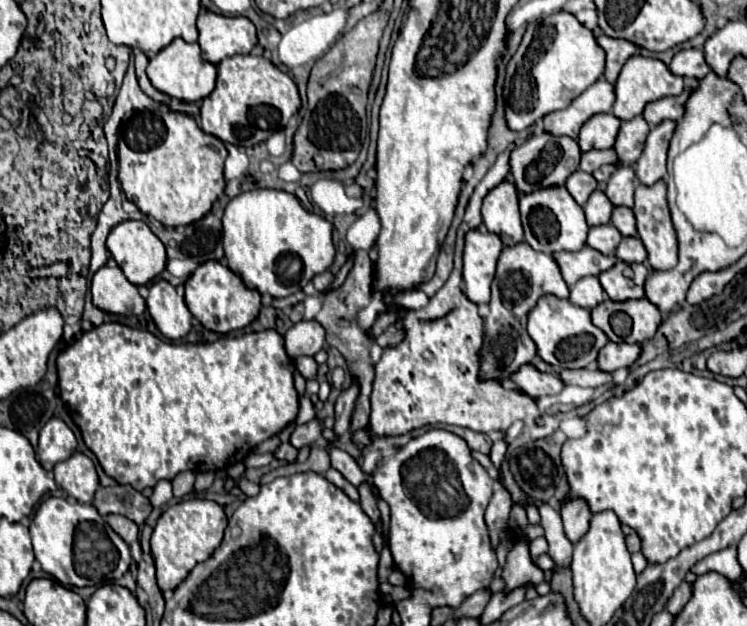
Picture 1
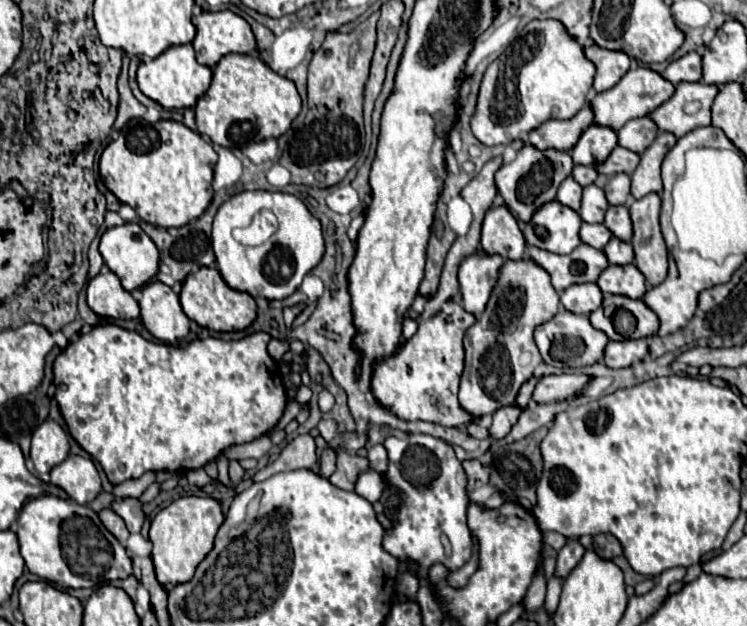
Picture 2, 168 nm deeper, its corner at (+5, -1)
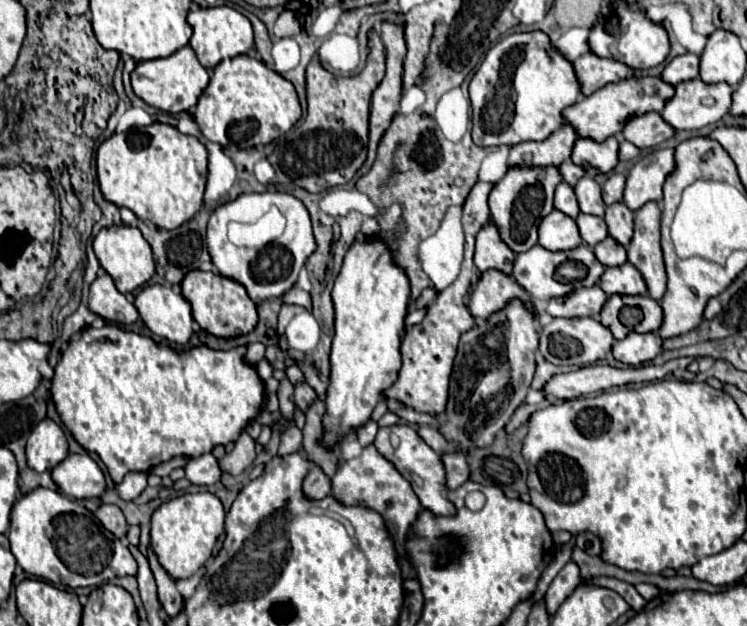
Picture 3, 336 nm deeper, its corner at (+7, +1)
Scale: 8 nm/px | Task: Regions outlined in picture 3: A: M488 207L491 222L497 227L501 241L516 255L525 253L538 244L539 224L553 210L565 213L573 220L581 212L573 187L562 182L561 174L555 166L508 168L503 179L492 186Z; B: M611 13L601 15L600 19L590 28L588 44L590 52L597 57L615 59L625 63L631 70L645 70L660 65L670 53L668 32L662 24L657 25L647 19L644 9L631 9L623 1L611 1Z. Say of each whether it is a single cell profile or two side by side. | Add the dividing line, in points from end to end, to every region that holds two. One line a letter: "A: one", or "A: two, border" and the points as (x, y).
A: two, border (562, 182), (553, 192), (554, 209)
B: one

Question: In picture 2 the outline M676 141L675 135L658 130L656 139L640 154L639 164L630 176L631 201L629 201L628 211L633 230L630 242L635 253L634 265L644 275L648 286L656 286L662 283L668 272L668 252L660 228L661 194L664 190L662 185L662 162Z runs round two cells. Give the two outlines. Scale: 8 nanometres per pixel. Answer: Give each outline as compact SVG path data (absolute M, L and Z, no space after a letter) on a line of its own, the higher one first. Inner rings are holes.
M658 130L656 139L640 154L639 164L631 174L631 199L641 199L648 193L662 194L662 162L677 138L667 131Z
M655 192L648 193L641 199L631 199L628 205L633 230L630 242L635 253L634 265L644 275L648 286L656 286L662 283L668 272L668 252L660 228L661 206L662 196Z

